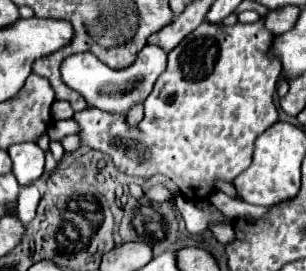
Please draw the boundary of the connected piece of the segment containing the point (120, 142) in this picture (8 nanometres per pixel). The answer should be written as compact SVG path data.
M262 20L252 24L238 22L234 26L202 22L200 28L190 32L168 54L168 68L156 80L152 94L144 102L144 120L140 126L128 128L124 124L124 116L112 116L96 108L86 108L82 112L74 112L72 116L80 128L80 144L104 152L122 174L138 178L164 174L178 186L178 192L184 198L194 198L194 202L206 200L208 194L212 196L216 192L218 180L232 182L250 166L254 140L278 120L272 96L276 90L276 76L280 80L280 62L268 56L272 38L274 36L264 28Z

